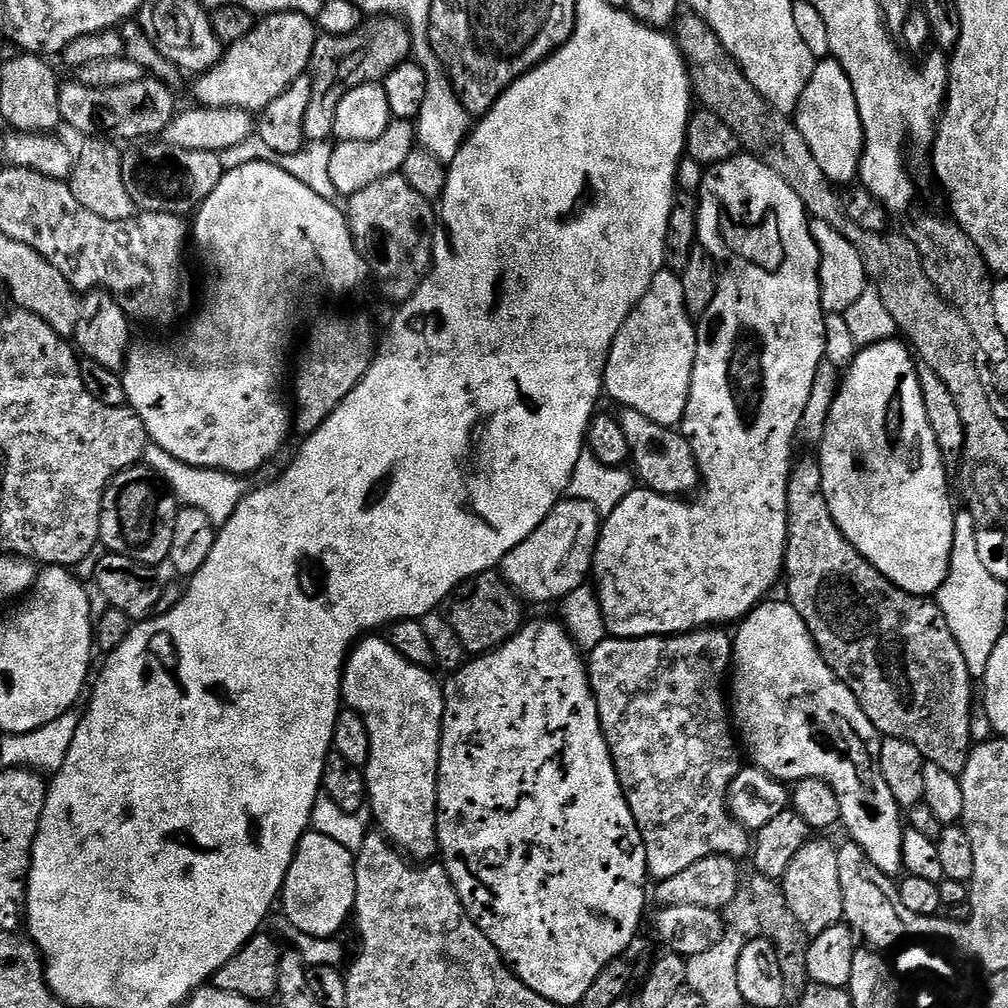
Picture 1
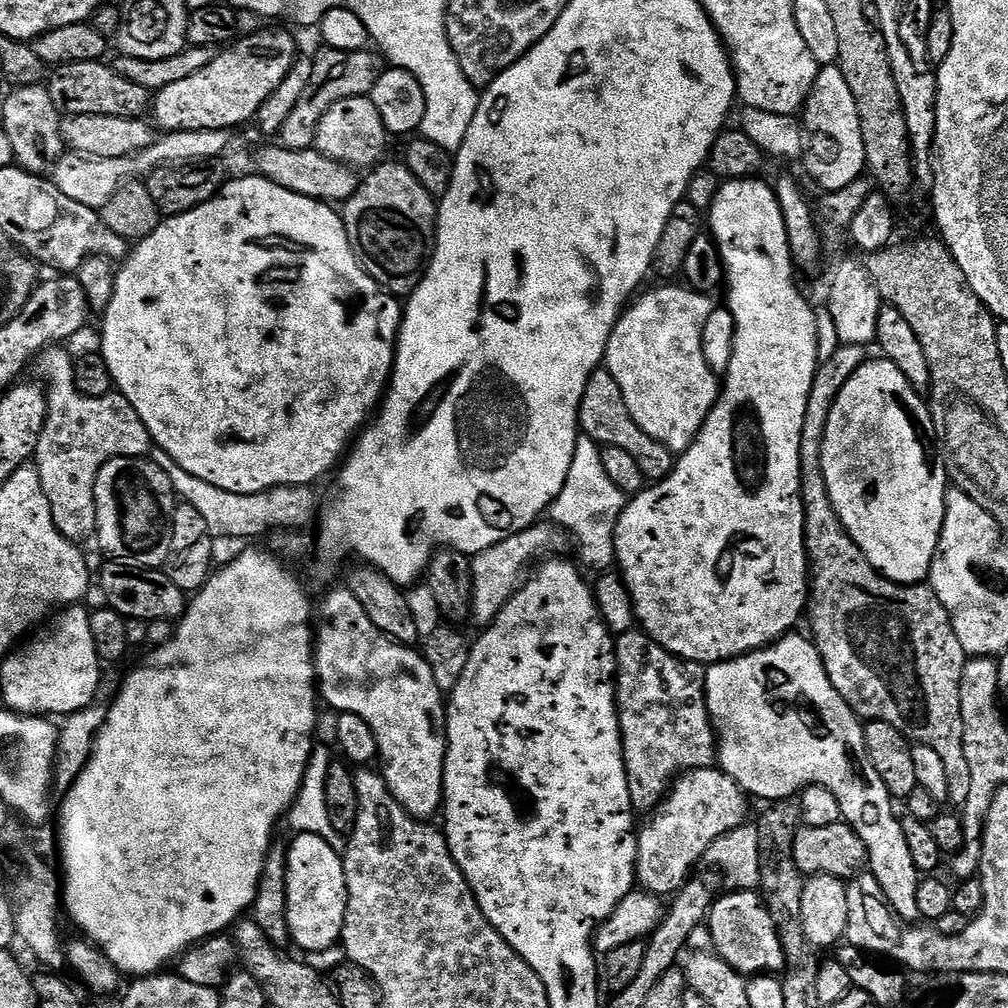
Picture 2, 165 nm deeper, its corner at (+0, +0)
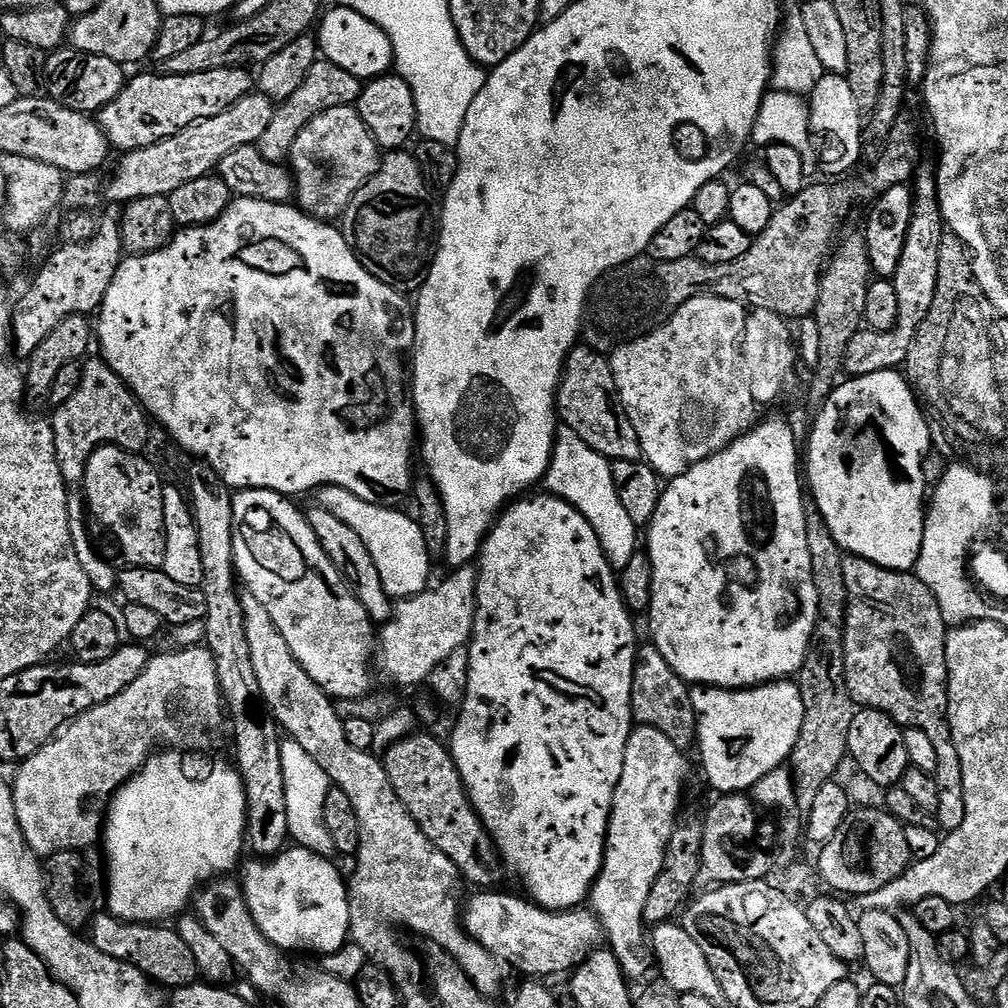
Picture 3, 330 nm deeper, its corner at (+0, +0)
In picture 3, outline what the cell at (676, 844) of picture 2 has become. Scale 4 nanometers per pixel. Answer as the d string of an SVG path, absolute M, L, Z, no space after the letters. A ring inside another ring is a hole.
M633 727L626 742L622 778L618 778L612 799L604 864L590 893L590 908L600 919L607 947L616 955L625 976L632 982L647 970L648 964L650 968L650 952L645 937L644 940L640 937L640 928L644 924L646 897L650 895L650 886L654 886L654 878L658 878L662 870L670 834L681 815L680 795L688 776L688 760L684 756L687 755L674 746L662 730Z

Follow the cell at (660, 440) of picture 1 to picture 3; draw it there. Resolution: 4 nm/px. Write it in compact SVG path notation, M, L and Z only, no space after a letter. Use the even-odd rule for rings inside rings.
M587 346L573 348L564 364L564 375L556 392L556 411L563 427L574 430L574 434L578 434L578 438L582 438L586 446L598 450L598 454L602 454L609 462L641 459L642 446L638 442L638 434L628 417L622 414L620 396L616 392L616 383L612 377L612 361L605 353L596 352Z

